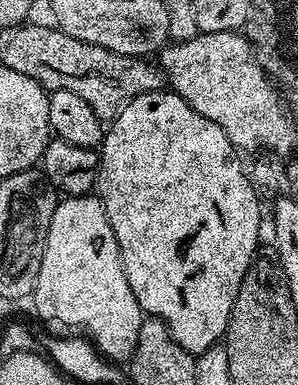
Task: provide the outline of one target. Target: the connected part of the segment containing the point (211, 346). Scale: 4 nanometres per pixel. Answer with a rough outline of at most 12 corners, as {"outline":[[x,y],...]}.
{"outline":[[157,92],[93,159],[121,280],[194,360],[261,218],[228,143]]}

